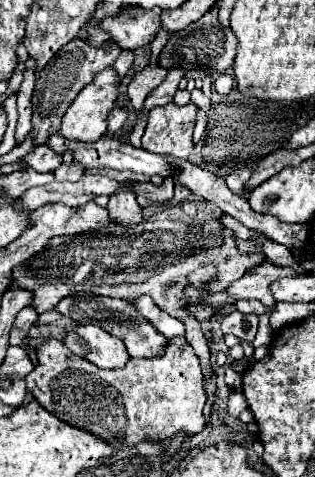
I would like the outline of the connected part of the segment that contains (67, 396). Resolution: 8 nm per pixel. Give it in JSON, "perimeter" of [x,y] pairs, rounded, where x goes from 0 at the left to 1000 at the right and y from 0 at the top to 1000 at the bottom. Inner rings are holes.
{"perimeter":[[[171,706],[133,715],[114,732],[121,765],[102,782],[83,786],[83,807],[108,824],[114,841],[146,853],[146,862],[171,866],[184,878],[210,887],[235,887],[260,899],[292,904],[311,916],[337,916],[343,925],[387,920],[406,933],[432,933],[470,916],[540,916],[559,904],[635,908],[648,895],[644,855],[654,824],[644,811],[644,786],[625,744],[610,736],[590,706],[546,706],[527,719],[514,748],[483,753],[406,753],[387,774],[311,774],[260,757],[260,748],[222,740],[197,715]]]}

